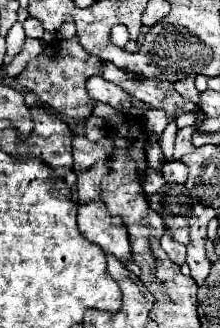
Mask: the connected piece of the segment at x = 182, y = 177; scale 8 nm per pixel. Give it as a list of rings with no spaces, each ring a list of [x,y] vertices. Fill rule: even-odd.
[[[166,161],[162,167],[162,175],[168,183],[186,183],[188,167],[182,161]]]

